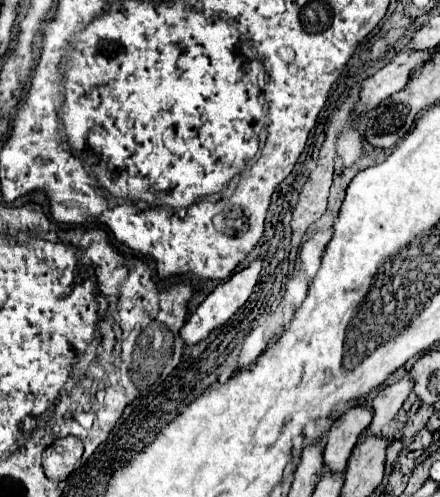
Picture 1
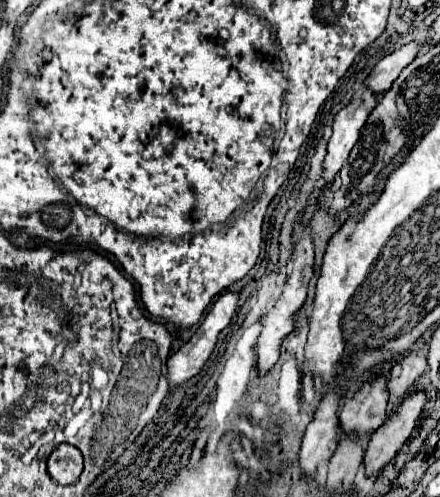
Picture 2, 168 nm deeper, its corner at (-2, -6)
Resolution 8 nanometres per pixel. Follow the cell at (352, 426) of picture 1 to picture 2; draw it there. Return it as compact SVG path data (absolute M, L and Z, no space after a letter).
M378 376L360 386L360 390L342 404L338 416L344 432L358 432L360 436L370 434L382 426L388 408L386 378Z

